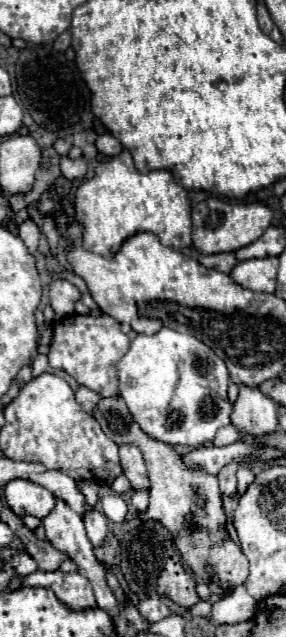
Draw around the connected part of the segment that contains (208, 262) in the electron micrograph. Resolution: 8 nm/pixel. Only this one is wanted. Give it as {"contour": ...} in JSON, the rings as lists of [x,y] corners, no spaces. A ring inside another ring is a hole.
{"contour":[[[212,254],[212,256],[198,256],[198,260],[206,268],[216,268],[220,272],[232,272],[232,268],[238,264],[236,254]]]}

